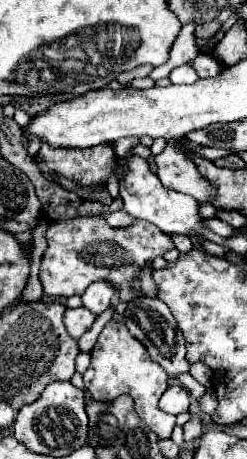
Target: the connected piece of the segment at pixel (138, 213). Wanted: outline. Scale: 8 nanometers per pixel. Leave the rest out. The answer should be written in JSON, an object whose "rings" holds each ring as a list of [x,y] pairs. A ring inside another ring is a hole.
{"rings":[[[136,154],[126,156],[126,168],[124,168],[124,174],[120,174],[120,198],[124,202],[124,210],[132,218],[146,220],[158,226],[166,234],[188,236],[192,230],[204,226],[202,218],[198,216],[198,202],[190,198],[188,194],[180,194],[180,192],[164,188],[158,176],[150,170],[150,164]]]}

